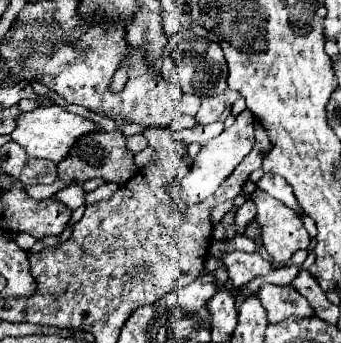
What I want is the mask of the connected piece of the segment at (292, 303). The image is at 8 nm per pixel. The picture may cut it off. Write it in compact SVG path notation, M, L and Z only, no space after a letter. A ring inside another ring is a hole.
M266 284L260 288L260 302L266 308L270 324L278 324L290 316L296 318L312 316L308 300L302 294L298 294L292 286Z

